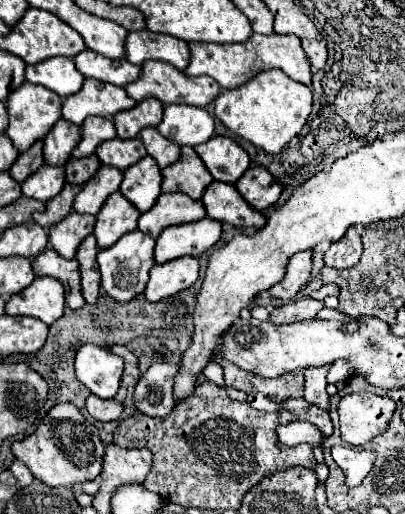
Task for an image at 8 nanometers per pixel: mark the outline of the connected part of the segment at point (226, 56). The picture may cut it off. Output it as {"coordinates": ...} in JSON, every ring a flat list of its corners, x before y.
{"coordinates":[[254,33,246,43,190,43,192,59,190,65,184,69,186,75,210,75,218,81,220,87,232,89,240,87,246,81,250,81,254,75,266,69,282,69,288,77,292,77,298,83,310,85,312,71,310,61,300,45,300,39,296,35,258,35]]}

